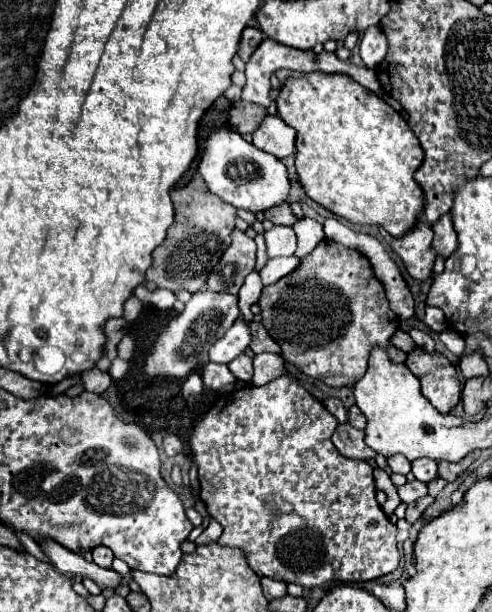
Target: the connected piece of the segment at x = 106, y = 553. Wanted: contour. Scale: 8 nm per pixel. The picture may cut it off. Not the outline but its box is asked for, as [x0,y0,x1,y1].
[93,547,115,567]

